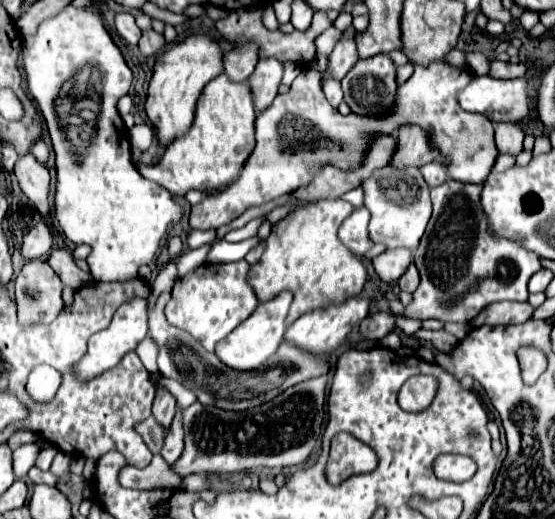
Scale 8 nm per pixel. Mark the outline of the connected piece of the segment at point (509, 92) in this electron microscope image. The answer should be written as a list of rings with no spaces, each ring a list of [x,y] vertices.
[[[474,77],[462,91],[458,103],[470,113],[480,113],[490,121],[520,121],[530,113],[528,81],[498,81],[492,77]]]

